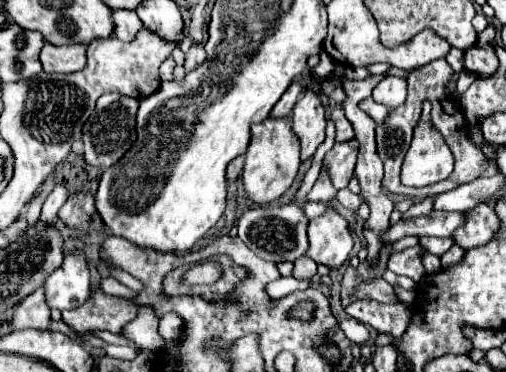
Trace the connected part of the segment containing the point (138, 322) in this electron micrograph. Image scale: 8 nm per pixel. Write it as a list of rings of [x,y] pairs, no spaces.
[[[142,309],[142,313],[138,313],[138,319],[126,323],[122,337],[138,345],[140,351],[162,351],[162,345],[174,343],[158,335],[158,319],[152,309]]]

